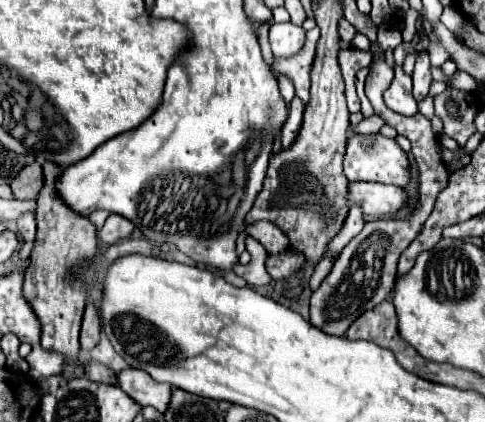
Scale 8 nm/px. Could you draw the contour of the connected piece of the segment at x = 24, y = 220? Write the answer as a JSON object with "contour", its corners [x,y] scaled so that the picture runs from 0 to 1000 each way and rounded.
{"contour":[[[68,502],[43,507],[35,521],[35,540],[39,540],[52,573],[72,573],[72,540],[76,536],[72,536],[72,507]]]}

